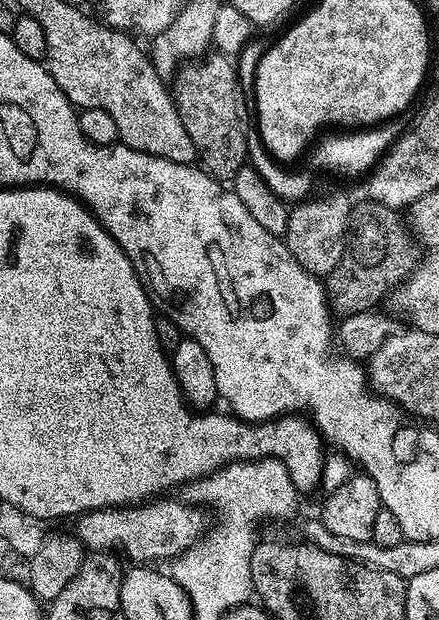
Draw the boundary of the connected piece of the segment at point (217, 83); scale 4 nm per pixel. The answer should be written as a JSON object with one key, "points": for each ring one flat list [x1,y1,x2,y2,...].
{"points":[[223,55,214,56,209,61,204,60,202,63,192,64,188,68,192,69,182,75,179,88,174,88,173,96,175,106,179,108,181,123,185,123,185,131,189,131,189,139,193,139,193,147,202,168,216,179,231,179,234,178,238,169,248,164,247,148,251,145,251,137,253,141,253,113,249,108,248,94,247,97,243,94,235,69,227,62,230,60]]}

